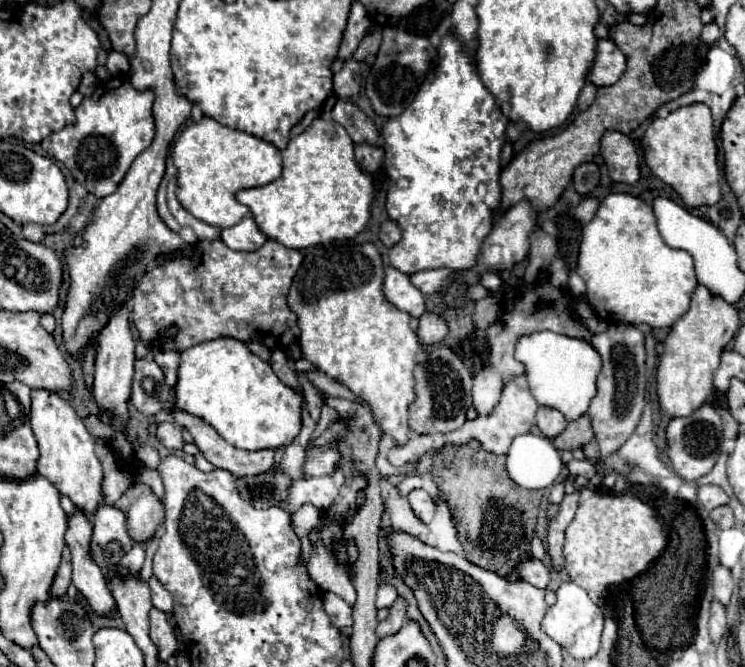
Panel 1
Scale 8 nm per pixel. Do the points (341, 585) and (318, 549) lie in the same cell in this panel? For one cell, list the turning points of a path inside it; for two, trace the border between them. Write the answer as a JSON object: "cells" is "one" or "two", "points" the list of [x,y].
{"cells":"one","points":[[326,568]]}

